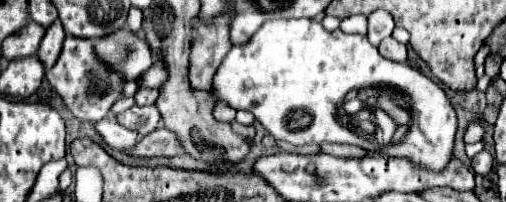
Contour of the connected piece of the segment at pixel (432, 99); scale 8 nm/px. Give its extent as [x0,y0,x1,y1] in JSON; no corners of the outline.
[214,19,458,173]

